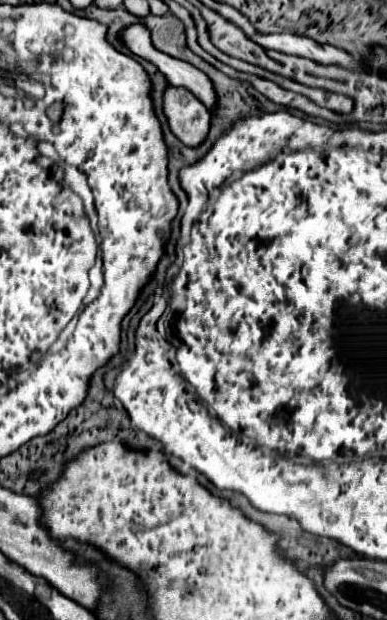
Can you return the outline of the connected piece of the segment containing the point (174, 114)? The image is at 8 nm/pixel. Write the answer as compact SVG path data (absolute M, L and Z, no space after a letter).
M167 87L163 109L173 135L187 147L201 145L209 133L209 113L195 95L183 87Z

